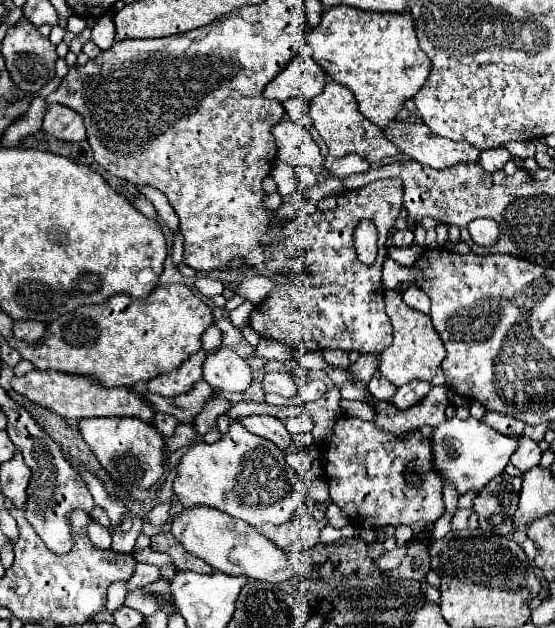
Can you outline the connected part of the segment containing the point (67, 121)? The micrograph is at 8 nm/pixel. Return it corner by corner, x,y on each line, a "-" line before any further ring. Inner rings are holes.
51,104
47,108
43,118
43,130
67,142
81,142
87,138
83,128
83,118
75,110
65,108
61,104

